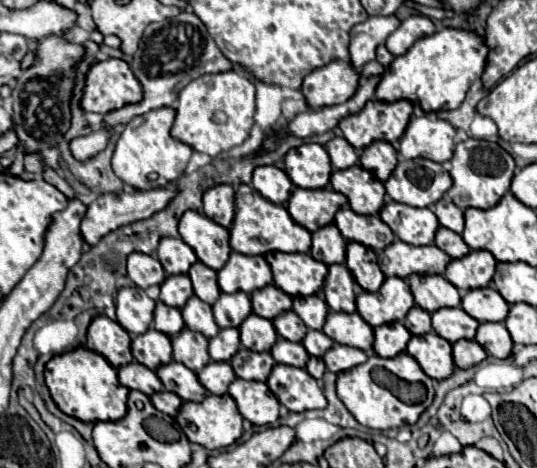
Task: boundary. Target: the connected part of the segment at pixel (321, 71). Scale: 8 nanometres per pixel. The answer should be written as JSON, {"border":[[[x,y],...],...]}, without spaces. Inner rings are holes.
{"border":[[[334,60],[324,68],[316,68],[304,78],[302,94],[306,98],[308,108],[324,108],[346,102],[358,88],[358,72],[350,66],[350,62]]]}

